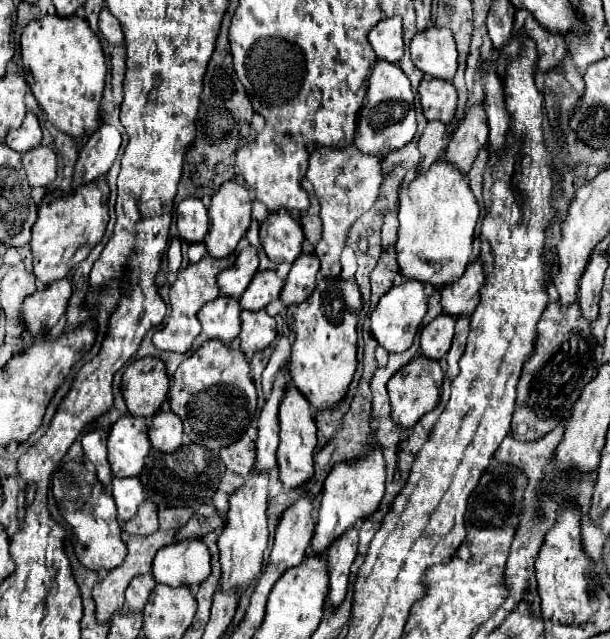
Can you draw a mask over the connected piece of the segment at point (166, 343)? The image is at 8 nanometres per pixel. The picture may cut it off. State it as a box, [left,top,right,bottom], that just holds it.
[152,255,234,353]

